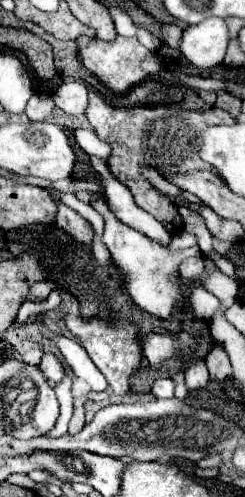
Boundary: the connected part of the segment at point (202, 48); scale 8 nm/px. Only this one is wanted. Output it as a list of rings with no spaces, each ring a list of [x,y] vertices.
[[[206,18],[182,32],[178,50],[198,68],[222,64],[228,46],[228,28],[222,18]]]

